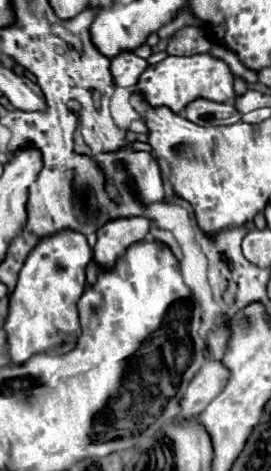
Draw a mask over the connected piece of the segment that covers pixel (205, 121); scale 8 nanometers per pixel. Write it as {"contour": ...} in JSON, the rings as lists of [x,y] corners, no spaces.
{"contour":[[[194,99],[184,111],[196,125],[232,125],[242,119],[232,101],[212,103],[208,99]]]}

